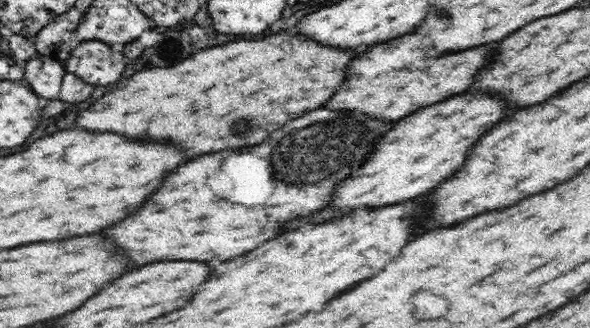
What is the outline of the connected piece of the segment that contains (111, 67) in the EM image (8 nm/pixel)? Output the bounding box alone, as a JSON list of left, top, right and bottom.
[64,40,126,86]

